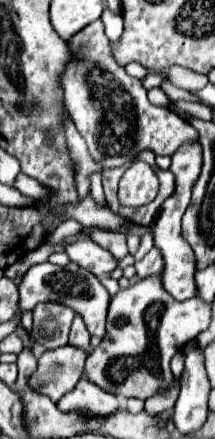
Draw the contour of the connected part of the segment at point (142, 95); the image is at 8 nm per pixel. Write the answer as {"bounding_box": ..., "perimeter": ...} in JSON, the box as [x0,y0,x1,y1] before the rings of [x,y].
{"bounding_box":[61,19,197,169],"perimeter":[[[101,19],[75,33],[67,45],[71,59],[65,65],[65,73],[61,73],[65,109],[69,111],[77,131],[83,135],[89,155],[103,169],[129,165],[137,161],[137,153],[145,149],[155,155],[173,155],[183,143],[197,141],[197,131],[183,117],[173,113],[169,107],[155,107],[147,103],[147,91],[141,81],[127,75],[113,59]]]}

